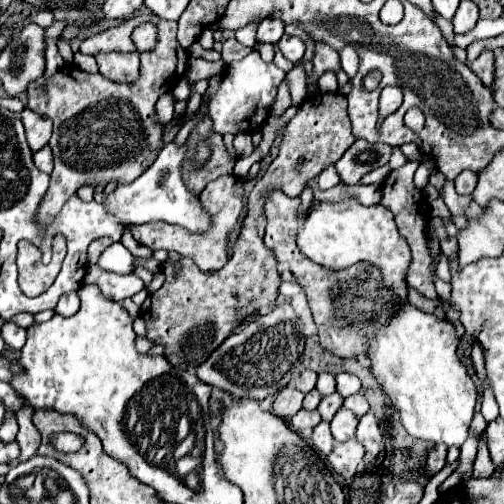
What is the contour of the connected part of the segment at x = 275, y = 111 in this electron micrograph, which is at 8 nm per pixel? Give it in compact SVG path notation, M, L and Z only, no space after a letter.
M282 82L280 88L278 88L278 98L276 98L276 104L272 108L272 116L280 116L288 106L292 104L292 96L290 96L290 90L288 90L288 82Z

